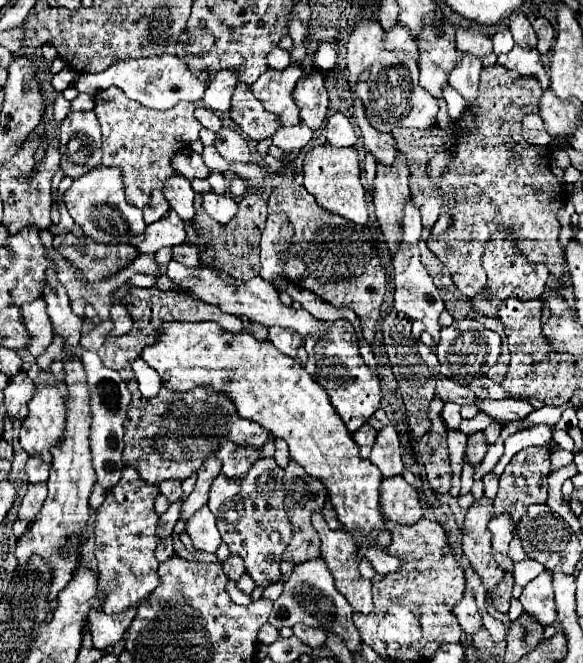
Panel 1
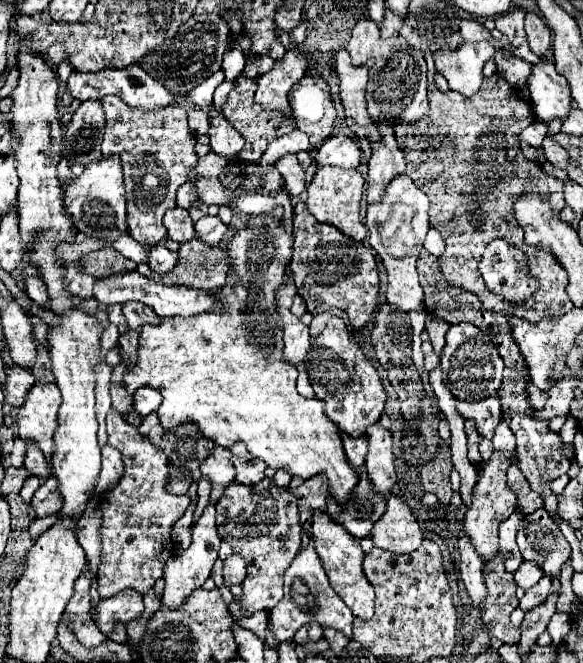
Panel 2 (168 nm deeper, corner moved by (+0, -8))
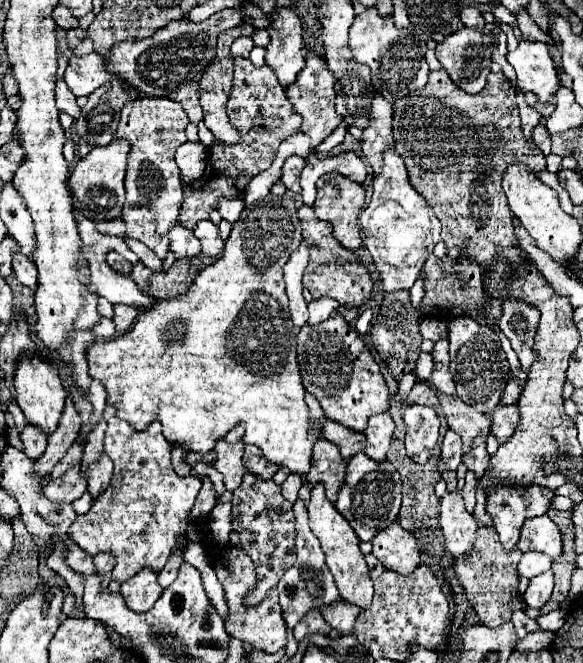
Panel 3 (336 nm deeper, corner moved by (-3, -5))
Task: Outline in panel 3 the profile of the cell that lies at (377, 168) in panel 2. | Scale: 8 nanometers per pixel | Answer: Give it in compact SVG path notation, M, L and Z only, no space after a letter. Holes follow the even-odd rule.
M381 95L373 99L371 107L371 123L363 129L361 151L373 167L373 173L381 173L383 167L383 153L395 145L393 139L393 107Z

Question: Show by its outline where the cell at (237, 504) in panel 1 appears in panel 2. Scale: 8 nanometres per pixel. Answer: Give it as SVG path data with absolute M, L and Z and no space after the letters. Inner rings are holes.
M264 478L252 488L234 482L216 502L216 524L220 538L248 564L248 574L242 582L242 596L236 598L242 612L250 618L258 610L272 610L282 596L282 576L300 550L302 526L296 496L292 496L290 490L278 488L270 478Z

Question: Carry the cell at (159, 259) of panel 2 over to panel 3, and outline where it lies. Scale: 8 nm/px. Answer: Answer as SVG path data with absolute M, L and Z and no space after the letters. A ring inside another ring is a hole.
M125 239L127 245L131 247L131 251L139 257L139 261L147 267L151 267L153 271L161 271L163 269L163 261L159 261L159 257L155 257L155 253L151 253L151 249L147 249L141 241L135 241L135 239Z

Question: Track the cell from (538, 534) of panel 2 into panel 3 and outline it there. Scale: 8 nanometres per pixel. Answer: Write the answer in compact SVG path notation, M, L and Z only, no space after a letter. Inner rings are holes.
M547 515L527 519L521 529L521 539L519 539L517 547L523 553L541 551L541 553L549 555L551 559L557 559L559 553L563 551L559 527Z

